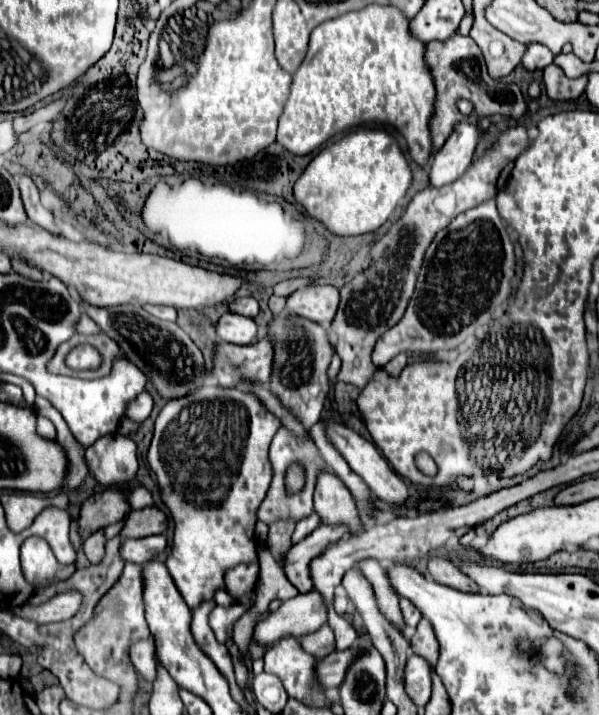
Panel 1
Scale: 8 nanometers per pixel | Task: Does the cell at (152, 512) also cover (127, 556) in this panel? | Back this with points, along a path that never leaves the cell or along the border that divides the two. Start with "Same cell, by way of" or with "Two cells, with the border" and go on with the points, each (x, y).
Two cells, with the border (123, 541), (127, 539), (138, 539), (145, 538), (146, 536), (163, 534)

